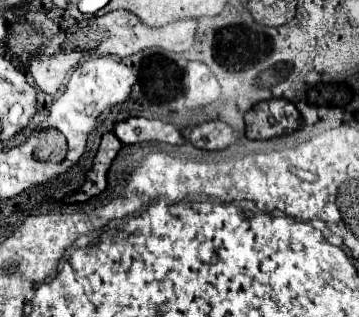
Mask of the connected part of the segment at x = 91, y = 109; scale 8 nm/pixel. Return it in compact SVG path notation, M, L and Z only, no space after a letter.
M93 57L73 71L73 75L71 75L65 91L61 93L61 97L57 97L47 107L49 113L47 113L47 119L45 119L45 125L55 127L55 131L59 129L59 133L65 137L65 143L69 145L67 157L63 161L73 161L75 163L83 155L87 135L93 131L97 115L101 111L125 101L129 97L135 81L137 81L137 75L127 65L115 61L113 57Z

